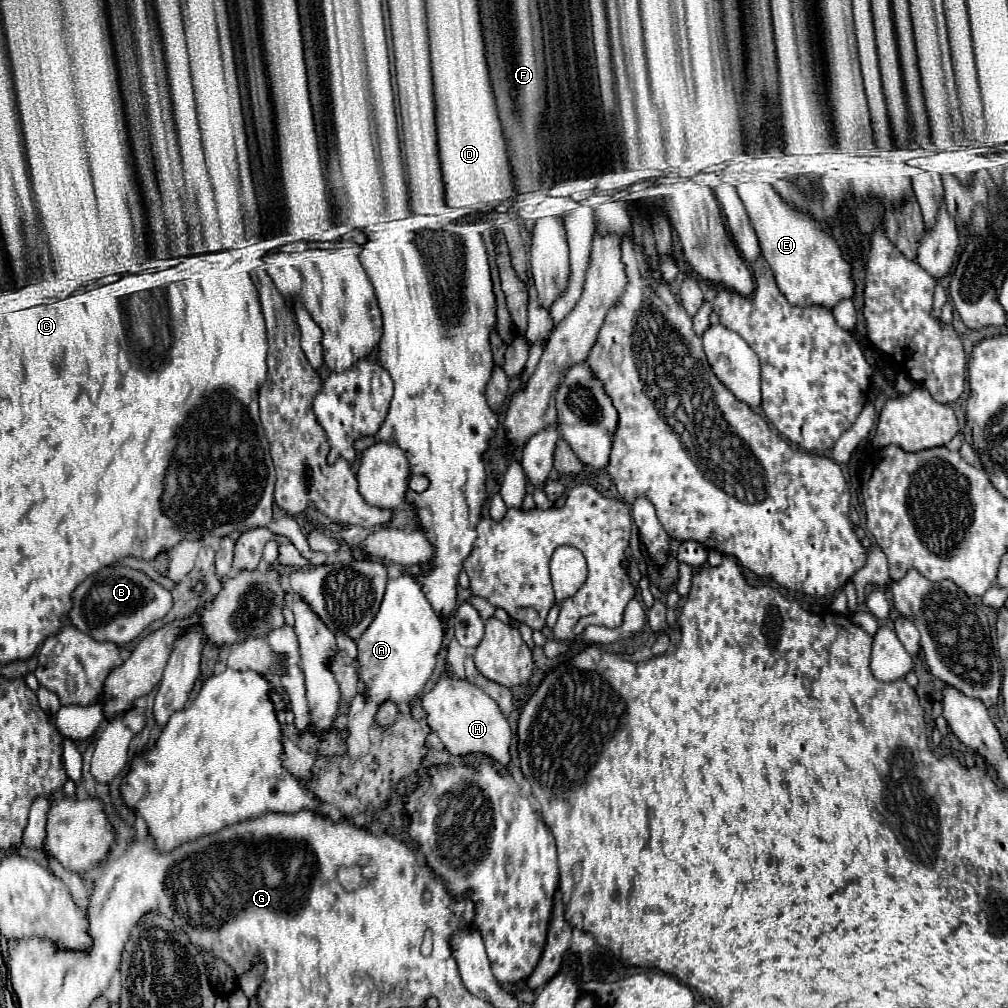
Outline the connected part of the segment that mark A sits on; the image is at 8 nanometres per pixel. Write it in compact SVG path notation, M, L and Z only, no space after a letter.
M401 574L401 578L389 580L375 620L357 642L357 664L359 678L365 684L365 698L377 706L389 700L395 704L413 702L425 688L441 646L443 624L433 612L431 604L425 600L425 594L415 578Z

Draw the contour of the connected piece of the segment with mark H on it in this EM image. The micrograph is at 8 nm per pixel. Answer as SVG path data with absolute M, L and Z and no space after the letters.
M441 676L435 688L429 694L421 696L421 706L427 712L427 724L443 740L447 752L457 756L475 752L485 754L503 766L509 764L511 726L497 702L491 696L487 696L481 688L469 684L467 680Z

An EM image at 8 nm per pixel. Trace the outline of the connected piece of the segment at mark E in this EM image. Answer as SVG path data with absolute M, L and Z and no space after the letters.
M765 182L741 184L737 186L737 192L753 220L761 254L769 262L777 286L793 306L823 306L831 310L841 300L855 296L851 264L843 258L835 238L827 234L813 216L789 206L771 184Z

